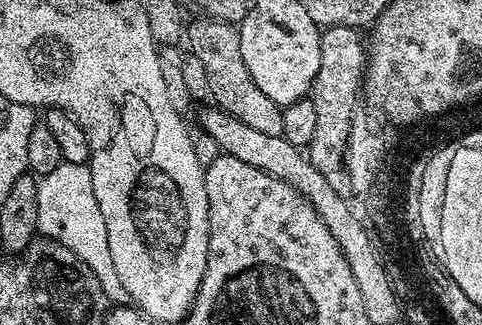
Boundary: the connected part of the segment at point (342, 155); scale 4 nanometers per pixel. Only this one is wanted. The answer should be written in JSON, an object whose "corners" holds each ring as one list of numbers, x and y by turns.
{"corners":[[327,25,321,30,320,39,320,68,316,70,316,79,309,91,310,102,313,110,316,111,316,129,312,131,312,139,308,146,308,156,318,170,327,175,334,175,334,172,343,168,346,159,346,144,350,141,352,128,352,117,354,115,354,104,360,97,360,80,364,71,365,46,357,28,353,25]]}

